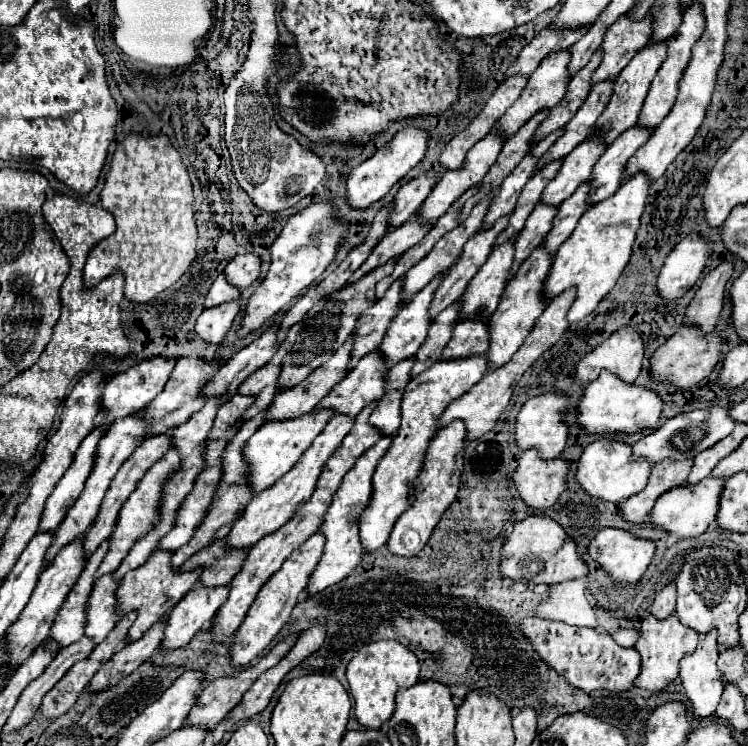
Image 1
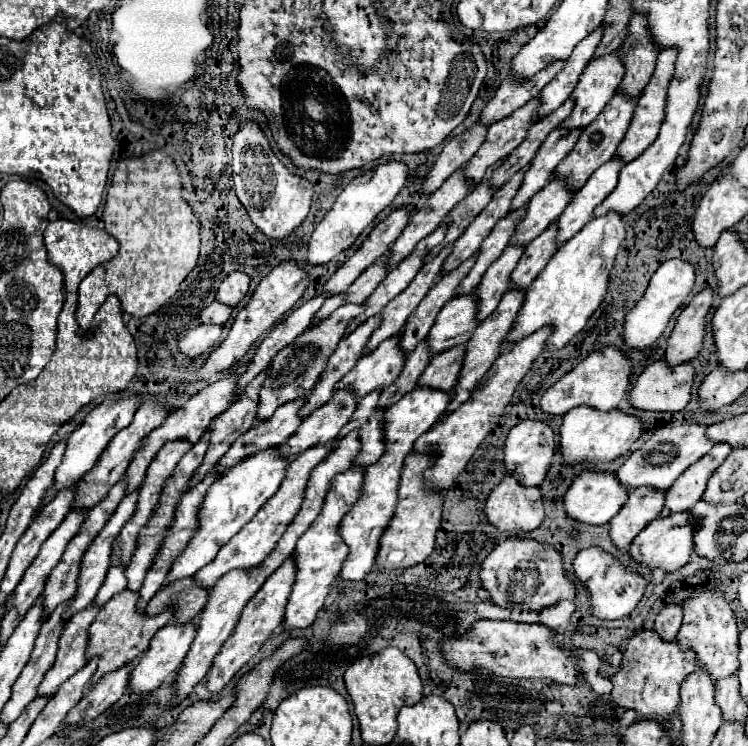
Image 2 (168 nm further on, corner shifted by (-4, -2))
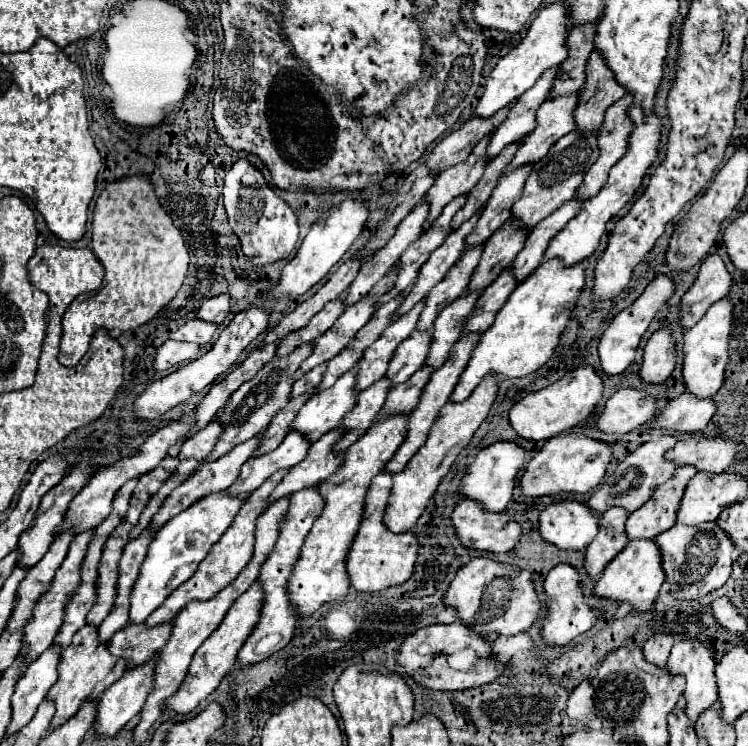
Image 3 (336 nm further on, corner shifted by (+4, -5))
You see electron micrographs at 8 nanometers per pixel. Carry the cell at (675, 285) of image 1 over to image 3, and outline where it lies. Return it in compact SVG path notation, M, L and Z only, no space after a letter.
M656 275L656 279L646 287L646 291L622 313L614 317L614 321L608 325L608 329L602 333L598 343L598 355L600 355L600 367L606 375L620 375L636 357L636 347L640 343L640 337L652 323L656 311L666 303L666 299L674 293L674 283L668 275Z

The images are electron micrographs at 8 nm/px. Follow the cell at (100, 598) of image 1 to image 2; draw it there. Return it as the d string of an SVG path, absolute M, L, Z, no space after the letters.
M90 604L90 608L84 608L78 612L78 616L72 616L70 622L64 626L62 638L60 638L60 650L56 656L56 662L52 670L46 674L44 682L38 686L40 696L54 696L58 686L66 682L70 676L74 676L82 666L88 664L88 628L94 622L94 616L102 608L98 604Z

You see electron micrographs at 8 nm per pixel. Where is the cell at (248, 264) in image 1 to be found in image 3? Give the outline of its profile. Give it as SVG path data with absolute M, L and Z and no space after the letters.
M218 295L208 299L196 313L196 319L208 321L208 323L216 323L220 325L224 321L224 317L228 315L230 309L230 295Z

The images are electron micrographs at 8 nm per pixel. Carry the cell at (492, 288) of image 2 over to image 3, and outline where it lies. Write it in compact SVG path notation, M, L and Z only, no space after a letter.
M466 293L466 297L456 299L454 303L450 303L440 311L432 327L432 345L426 355L424 367L432 367L432 369L442 367L442 363L448 359L452 345L460 339L462 327L470 317L470 311L474 309L478 297L480 293L470 293L470 295Z

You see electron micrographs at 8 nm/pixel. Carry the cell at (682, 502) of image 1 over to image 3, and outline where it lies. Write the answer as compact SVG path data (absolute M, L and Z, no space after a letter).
M652 539L632 541L620 551L602 571L602 577L596 581L594 595L618 603L630 603L634 613L646 613L652 609L652 603L664 583L664 571L660 563L660 551Z

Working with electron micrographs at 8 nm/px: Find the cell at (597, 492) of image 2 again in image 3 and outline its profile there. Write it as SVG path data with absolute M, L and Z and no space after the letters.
M560 501L540 513L538 531L560 551L582 551L598 533L598 517L584 503Z

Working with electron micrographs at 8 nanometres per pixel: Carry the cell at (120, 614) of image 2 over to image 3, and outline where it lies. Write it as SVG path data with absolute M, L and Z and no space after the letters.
M82 627L70 647L66 647L60 655L60 663L58 663L58 681L54 683L54 687L48 693L48 699L54 703L56 713L54 719L50 721L48 729L56 729L62 723L66 723L70 717L74 717L78 713L78 709L82 707L82 703L86 701L96 701L100 697L102 691L106 691L114 681L118 681L126 671L126 661L114 663L114 655L110 655L106 645L100 645L98 641L98 629L96 627Z

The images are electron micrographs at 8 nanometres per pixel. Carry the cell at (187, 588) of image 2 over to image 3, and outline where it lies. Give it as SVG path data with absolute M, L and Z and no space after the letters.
M172 621L152 629L148 629L146 625L126 625L110 639L108 643L110 653L128 659L128 667L138 667L150 661L154 653L166 645L166 639L170 637L170 629L172 629Z

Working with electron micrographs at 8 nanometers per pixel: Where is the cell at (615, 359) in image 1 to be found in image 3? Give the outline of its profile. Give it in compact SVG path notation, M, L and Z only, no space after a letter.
M578 367L566 373L554 385L540 389L536 393L528 393L510 409L510 425L522 437L530 441L548 441L560 433L570 431L580 421L584 421L594 405L602 399L602 379L594 373L592 367Z

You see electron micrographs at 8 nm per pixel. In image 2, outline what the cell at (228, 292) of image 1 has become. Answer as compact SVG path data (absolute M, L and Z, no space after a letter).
M214 300L202 314L202 322L212 322L212 324L226 324L230 314L234 308L230 308L228 304L218 304L218 300Z

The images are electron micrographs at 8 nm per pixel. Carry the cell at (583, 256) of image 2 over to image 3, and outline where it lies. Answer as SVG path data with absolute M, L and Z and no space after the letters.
M550 259L530 279L524 279L506 299L502 311L498 311L494 323L480 337L474 347L470 361L460 375L456 389L450 395L450 401L464 401L478 387L486 375L496 375L498 379L524 377L538 371L552 355L560 341L560 335L570 321L570 313L576 305L576 297L584 287L584 269L582 263L576 267L564 267L558 259Z

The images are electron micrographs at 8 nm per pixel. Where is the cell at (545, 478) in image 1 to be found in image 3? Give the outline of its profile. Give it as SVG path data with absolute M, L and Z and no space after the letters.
M460 501L450 519L460 543L474 551L506 553L522 535L522 527L506 513L486 513L472 501Z

